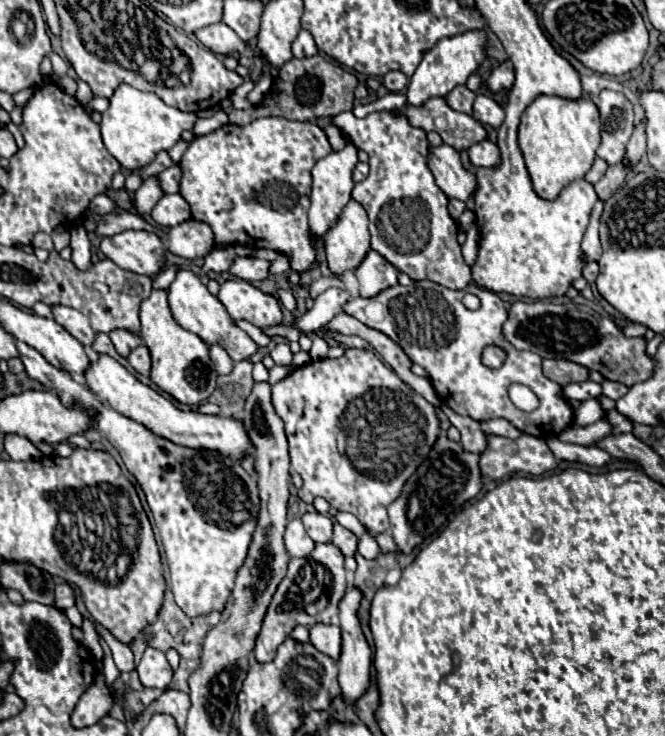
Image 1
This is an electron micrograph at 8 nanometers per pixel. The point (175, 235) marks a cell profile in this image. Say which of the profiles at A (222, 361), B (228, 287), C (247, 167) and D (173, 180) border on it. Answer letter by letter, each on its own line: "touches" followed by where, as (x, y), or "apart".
A: apart
B: apart
C: touches (209, 225)
D: apart

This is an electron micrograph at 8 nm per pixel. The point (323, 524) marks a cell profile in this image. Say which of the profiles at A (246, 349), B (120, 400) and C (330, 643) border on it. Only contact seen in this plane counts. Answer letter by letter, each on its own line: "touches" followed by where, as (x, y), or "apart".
A: apart
B: apart
C: apart

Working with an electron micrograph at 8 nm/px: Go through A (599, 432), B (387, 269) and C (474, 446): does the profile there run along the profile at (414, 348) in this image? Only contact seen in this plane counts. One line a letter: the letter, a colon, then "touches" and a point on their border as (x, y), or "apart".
A: touches (565, 429)
B: touches (379, 292)
C: touches (460, 413)

